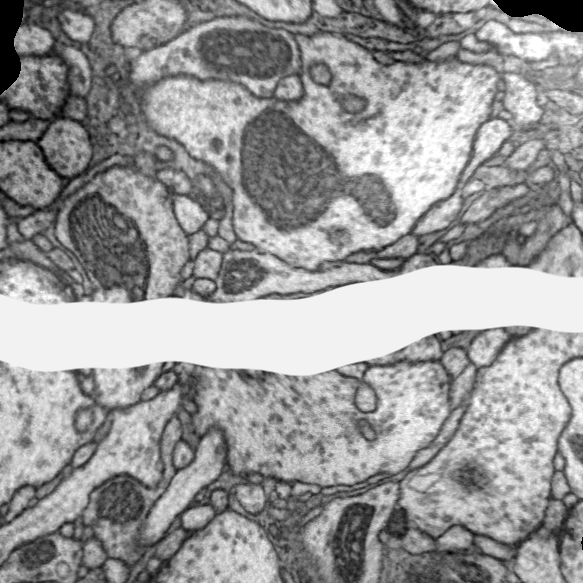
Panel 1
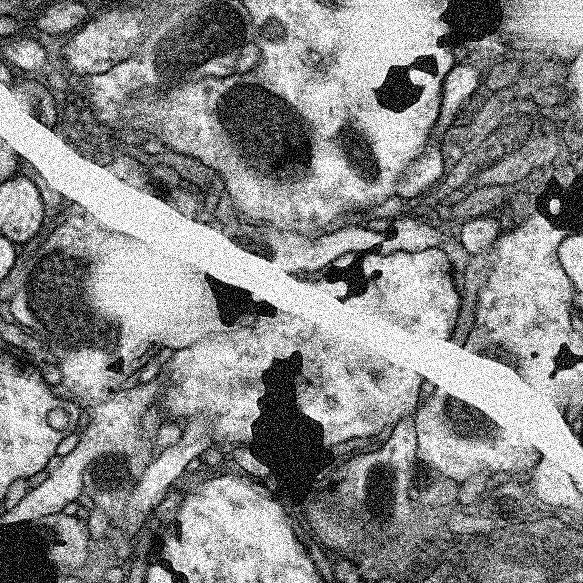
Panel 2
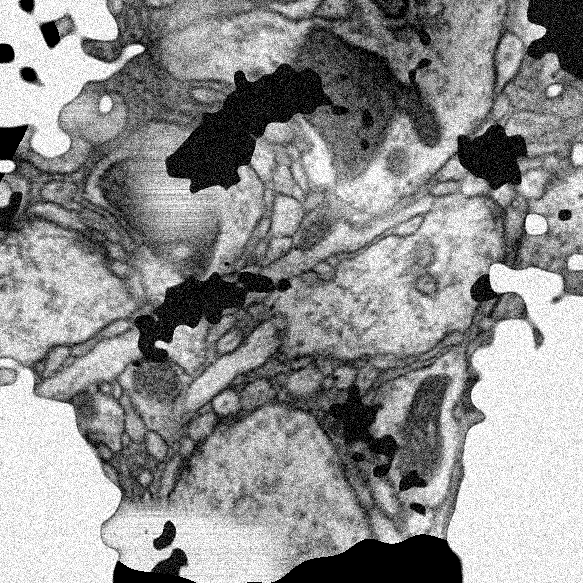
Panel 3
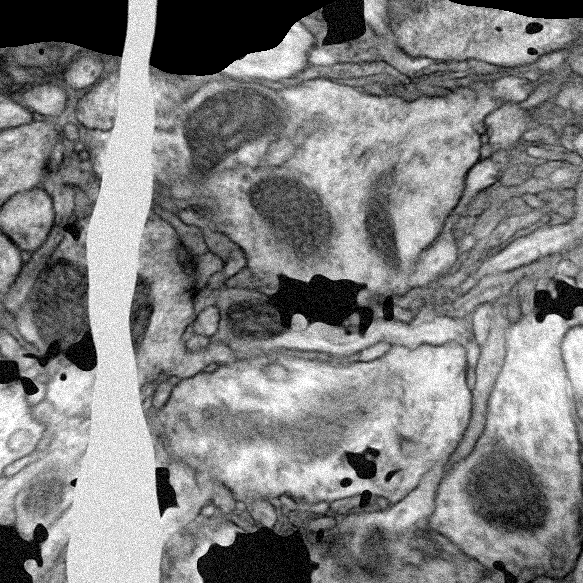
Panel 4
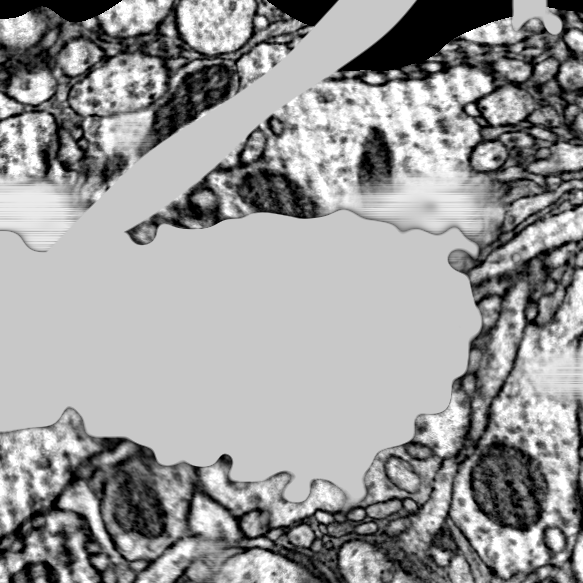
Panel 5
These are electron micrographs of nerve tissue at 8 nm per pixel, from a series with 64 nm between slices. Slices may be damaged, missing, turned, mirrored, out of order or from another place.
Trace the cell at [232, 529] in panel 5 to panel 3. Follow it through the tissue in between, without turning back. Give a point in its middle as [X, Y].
[231, 341]

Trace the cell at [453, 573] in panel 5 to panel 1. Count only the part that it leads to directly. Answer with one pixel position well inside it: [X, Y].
[415, 542]

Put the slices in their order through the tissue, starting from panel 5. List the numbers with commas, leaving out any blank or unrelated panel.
5, 4, 2, 1, 3

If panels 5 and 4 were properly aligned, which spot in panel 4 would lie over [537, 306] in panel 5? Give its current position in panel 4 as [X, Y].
[520, 309]

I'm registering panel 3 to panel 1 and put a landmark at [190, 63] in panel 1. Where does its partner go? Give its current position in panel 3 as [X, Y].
[211, 8]

